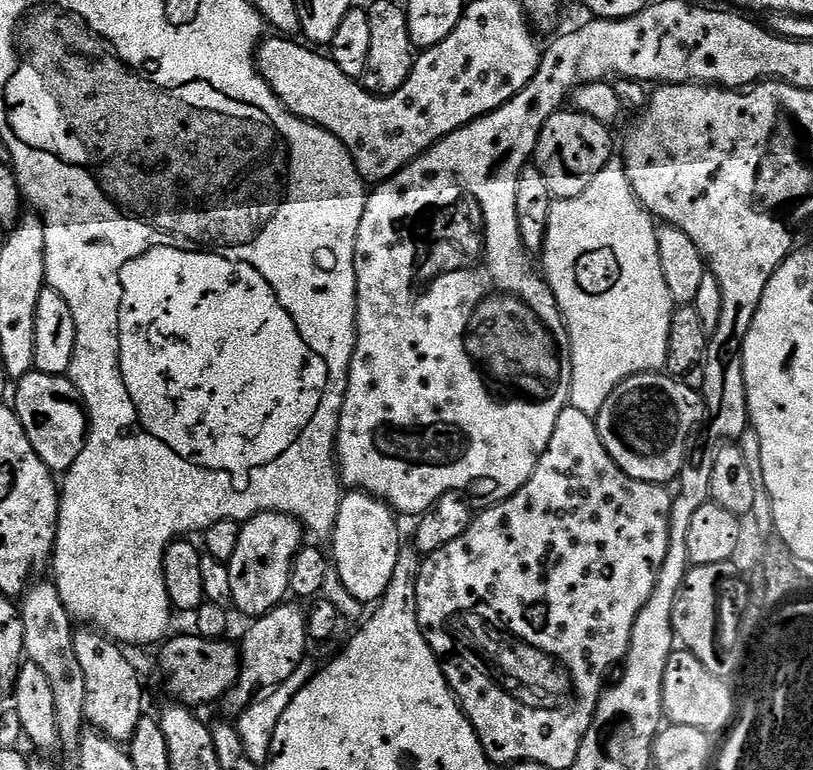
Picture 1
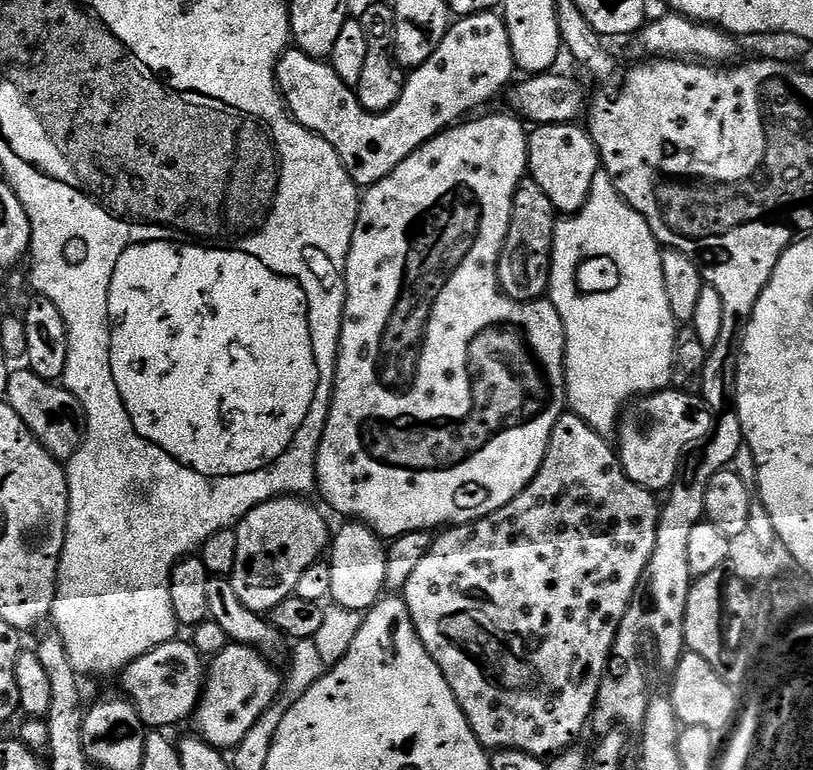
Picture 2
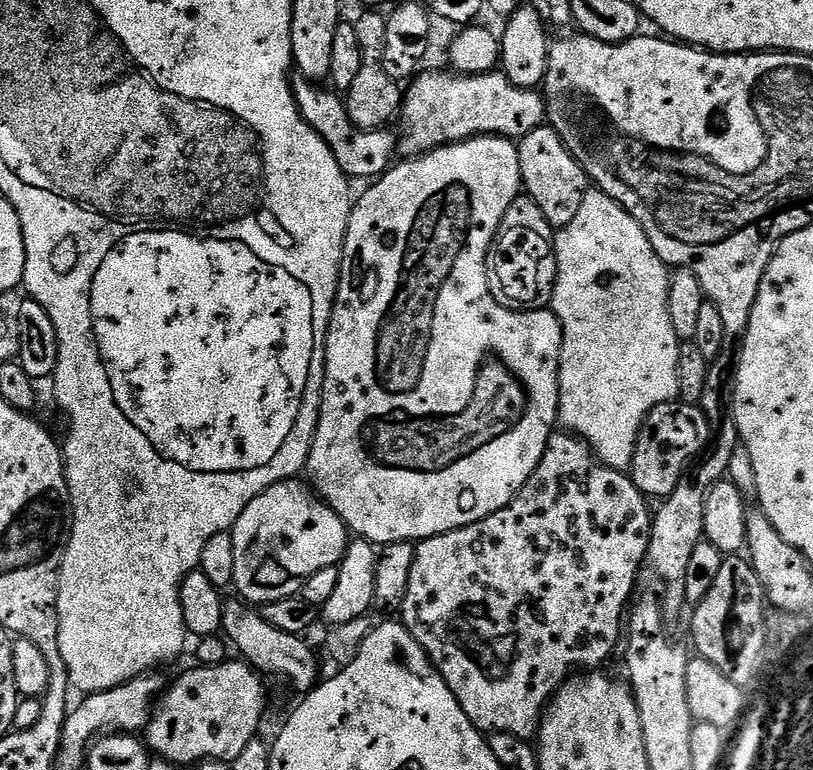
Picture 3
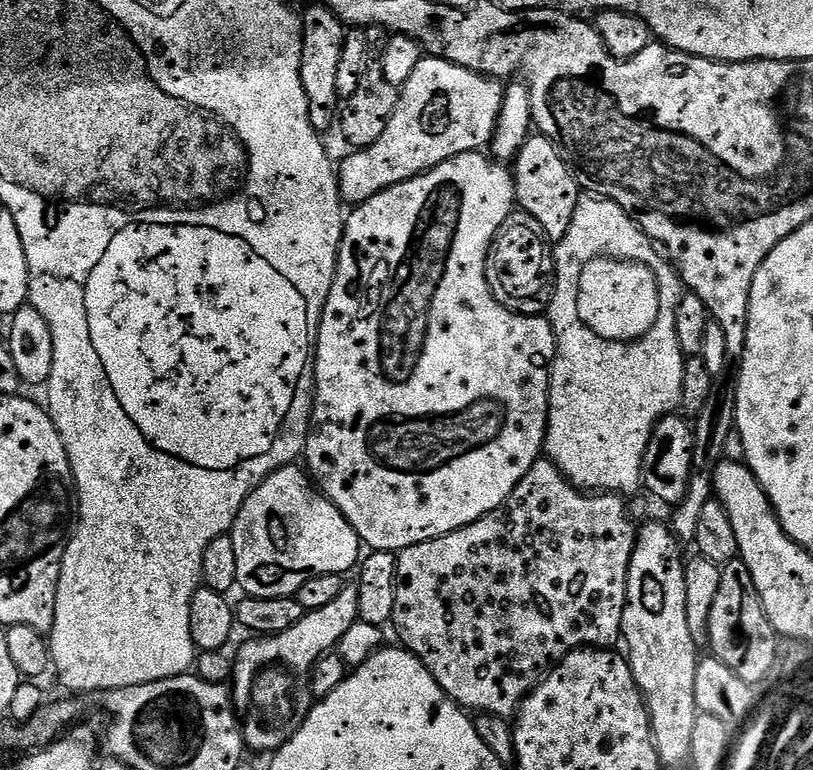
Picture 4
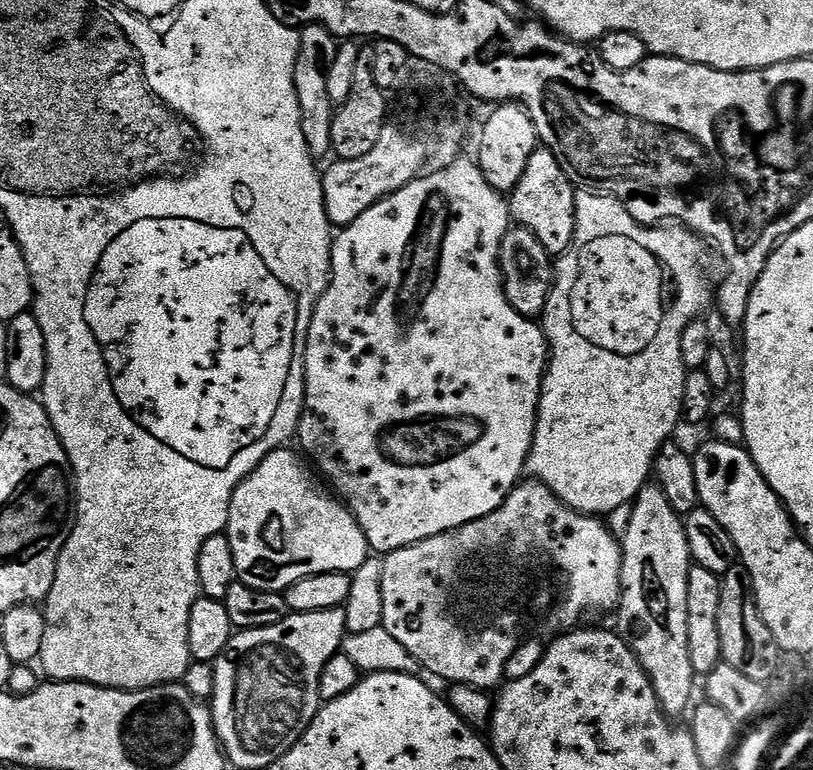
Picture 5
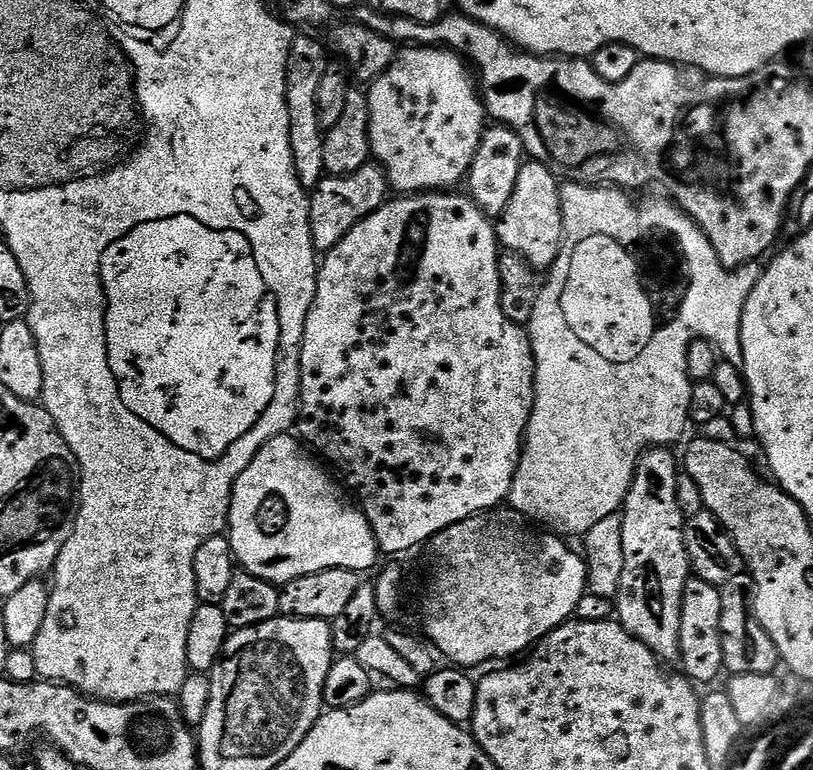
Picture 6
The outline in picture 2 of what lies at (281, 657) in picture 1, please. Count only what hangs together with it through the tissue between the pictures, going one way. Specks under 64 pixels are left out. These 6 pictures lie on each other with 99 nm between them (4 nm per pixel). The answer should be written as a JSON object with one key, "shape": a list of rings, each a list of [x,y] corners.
{"shape":[[[229,643],[222,654],[211,657],[210,667],[206,672],[204,692],[196,706],[195,735],[210,746],[221,750],[234,750],[246,738],[246,733],[262,718],[282,687],[282,672],[275,668],[259,648],[251,648],[245,644]]]}

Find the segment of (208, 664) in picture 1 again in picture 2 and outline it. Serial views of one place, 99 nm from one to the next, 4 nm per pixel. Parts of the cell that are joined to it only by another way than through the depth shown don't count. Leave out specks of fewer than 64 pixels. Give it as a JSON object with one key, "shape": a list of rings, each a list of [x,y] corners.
{"shape":[[[177,638],[130,662],[123,676],[123,695],[138,710],[145,729],[166,730],[170,724],[180,724],[195,713],[204,692],[206,660],[187,639]]]}

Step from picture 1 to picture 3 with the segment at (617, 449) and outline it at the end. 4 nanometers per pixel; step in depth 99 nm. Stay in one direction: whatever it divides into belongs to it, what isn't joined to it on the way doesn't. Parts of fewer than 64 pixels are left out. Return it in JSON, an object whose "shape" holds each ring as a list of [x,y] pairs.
{"shape":[[[673,402],[660,404],[654,410],[650,410],[638,434],[632,459],[630,475],[634,486],[638,486],[638,490],[645,496],[670,495],[674,486],[678,486],[688,465],[704,451],[709,435],[710,416],[700,404]]]}

